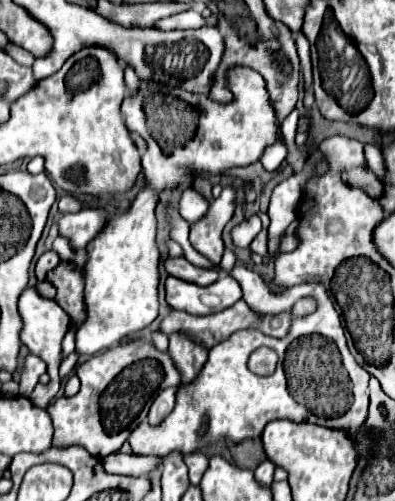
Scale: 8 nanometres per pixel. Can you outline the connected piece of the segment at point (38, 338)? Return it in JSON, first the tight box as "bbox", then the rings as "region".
{"bbox":[17,287,69,407],"region":[[[27,287],[19,301],[17,301],[17,309],[19,309],[19,315],[21,315],[21,321],[23,321],[23,329],[19,333],[19,339],[21,343],[33,353],[33,355],[39,355],[45,363],[47,363],[47,373],[51,377],[51,381],[47,385],[37,385],[35,391],[31,393],[31,401],[37,405],[37,407],[47,407],[47,401],[51,401],[57,391],[59,391],[59,385],[61,385],[61,377],[59,377],[59,365],[61,365],[61,341],[69,329],[69,315],[57,305],[57,301],[53,299],[47,299],[47,297],[41,297],[41,293],[37,291],[37,287]]]}

